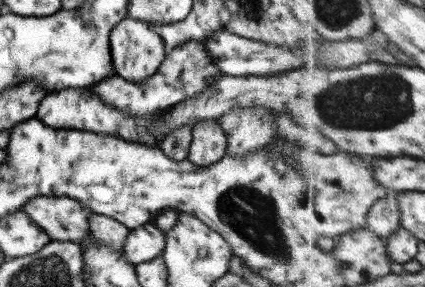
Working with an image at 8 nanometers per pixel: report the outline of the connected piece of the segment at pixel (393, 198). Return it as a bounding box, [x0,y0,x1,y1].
[368,193,403,238]

